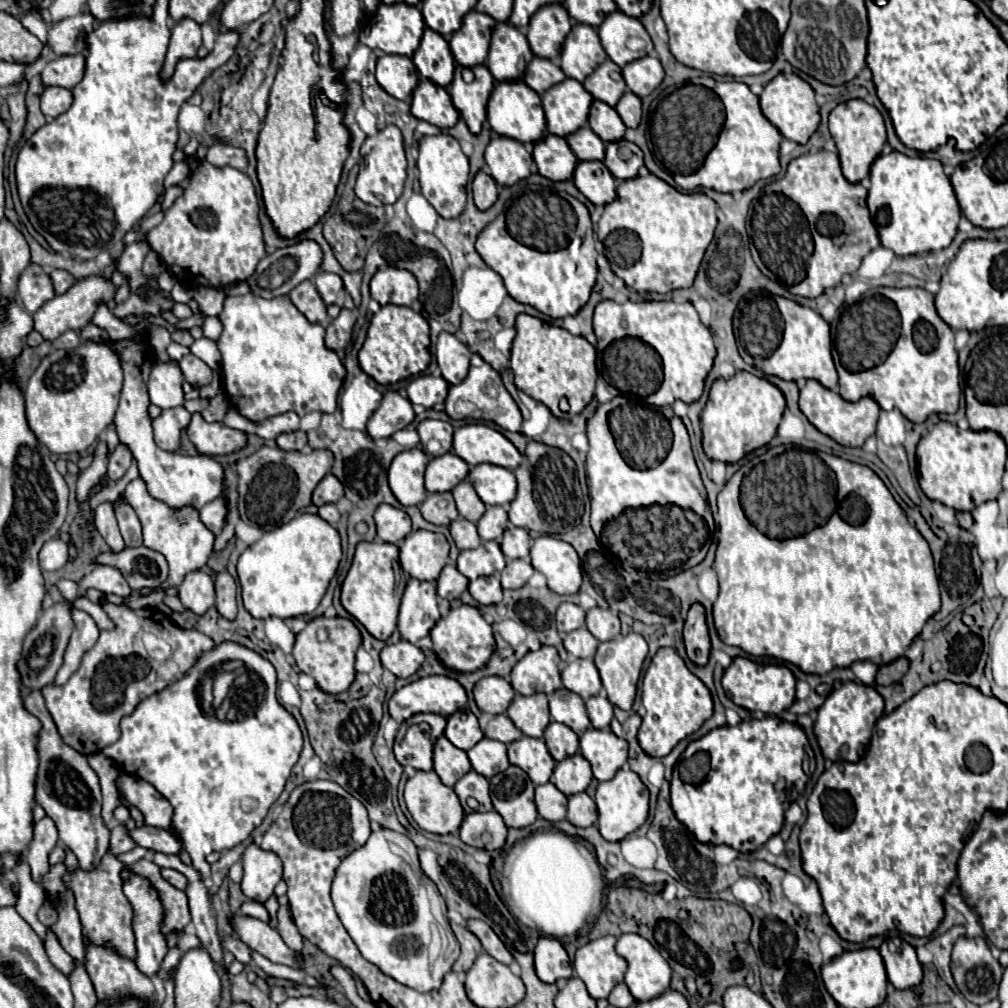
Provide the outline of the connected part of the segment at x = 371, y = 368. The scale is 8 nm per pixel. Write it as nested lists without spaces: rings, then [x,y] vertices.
[[[386,304],[370,322],[366,342],[358,352],[358,362],[360,368],[378,384],[396,384],[427,369],[431,361],[430,344],[429,324],[422,314],[406,306]]]

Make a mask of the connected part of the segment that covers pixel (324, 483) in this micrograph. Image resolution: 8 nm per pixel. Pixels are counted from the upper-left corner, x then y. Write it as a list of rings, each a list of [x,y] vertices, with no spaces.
[[[326,474],[324,480],[320,480],[320,484],[316,486],[316,490],[312,494],[312,502],[316,506],[324,506],[324,504],[338,502],[342,496],[344,496],[344,488],[342,488],[340,480],[336,480],[334,474]]]

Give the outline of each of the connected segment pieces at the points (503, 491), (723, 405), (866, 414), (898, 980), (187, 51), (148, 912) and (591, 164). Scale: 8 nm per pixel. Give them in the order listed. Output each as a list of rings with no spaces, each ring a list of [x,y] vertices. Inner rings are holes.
[[[478,464],[470,468],[468,482],[478,492],[480,500],[486,506],[492,504],[510,504],[516,496],[516,476],[508,468],[492,466],[492,464]]]
[[[736,372],[732,378],[718,378],[710,388],[710,398],[702,410],[702,446],[708,458],[738,462],[744,454],[772,440],[786,408],[784,394],[766,378],[750,372]]]
[[[806,380],[800,386],[800,410],[822,434],[834,438],[842,446],[860,448],[864,440],[874,436],[876,432],[880,406],[872,398],[860,398],[858,402],[846,402],[840,394],[824,388],[818,380]]]
[[[884,942],[880,946],[880,954],[882,954],[884,964],[886,964],[888,980],[894,984],[894,988],[904,990],[904,988],[912,988],[912,986],[920,984],[922,964],[916,958],[916,950],[908,942],[900,944],[898,954],[892,954],[888,950],[888,944]]]
[[[184,18],[182,22],[178,22],[172,28],[170,46],[168,46],[168,52],[164,58],[164,66],[160,70],[160,80],[170,80],[172,72],[180,60],[196,58],[200,44],[202,44],[202,34],[200,34],[200,26],[194,20]]]
[[[124,868],[120,872],[122,876],[122,890],[134,910],[134,918],[132,918],[132,928],[134,928],[134,936],[136,936],[136,966],[140,968],[140,972],[144,972],[146,976],[152,976],[158,972],[166,952],[168,952],[168,942],[166,942],[166,936],[162,934],[162,920],[164,920],[164,906],[162,906],[162,900],[156,892],[156,888],[152,888],[150,880],[132,872],[130,868]]]
[[[582,160],[574,168],[572,176],[576,188],[592,202],[592,204],[608,204],[616,198],[614,176],[600,160]]]

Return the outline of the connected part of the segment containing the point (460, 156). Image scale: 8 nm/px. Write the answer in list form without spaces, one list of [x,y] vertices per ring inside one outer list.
[[[448,134],[424,136],[418,142],[418,180],[424,198],[436,208],[442,218],[456,218],[466,204],[466,182],[470,176],[468,156],[462,152],[460,142]]]

